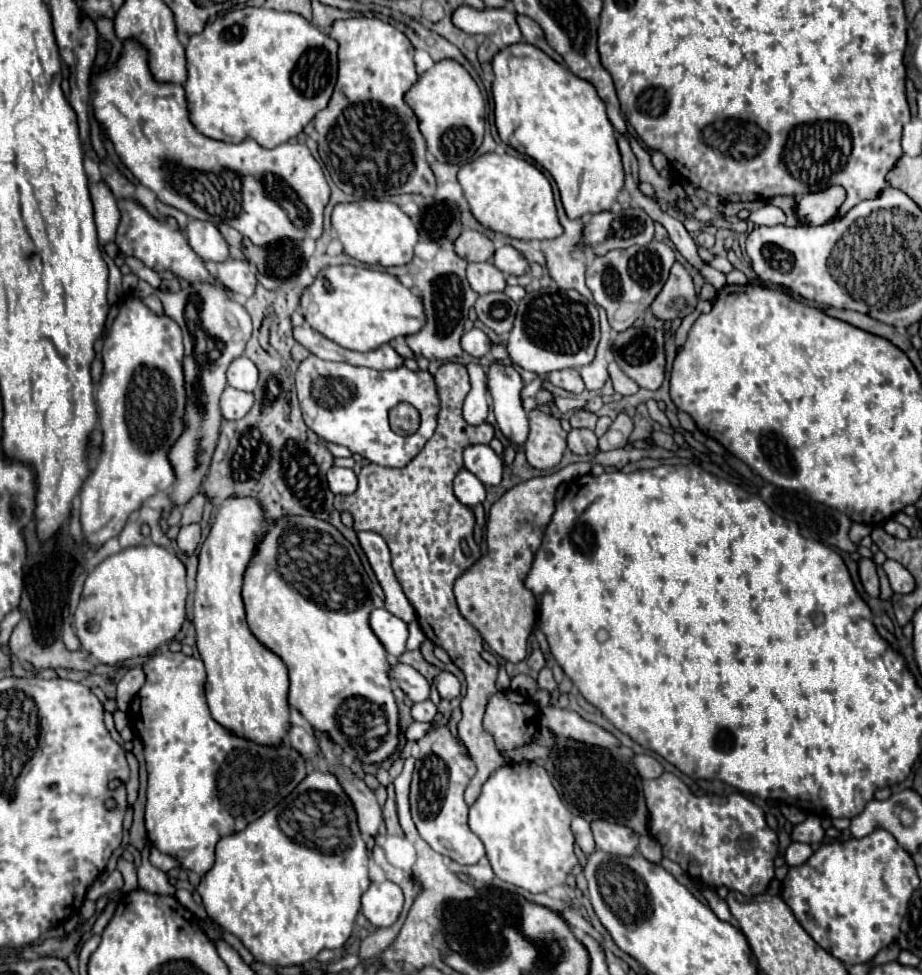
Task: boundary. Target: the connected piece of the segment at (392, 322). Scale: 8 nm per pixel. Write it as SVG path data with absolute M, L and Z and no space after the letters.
M341 264L323 268L315 282L305 288L301 308L309 326L323 336L339 342L343 348L369 352L395 340L397 336L417 334L425 326L423 300L411 288L403 286L393 274L361 266Z

